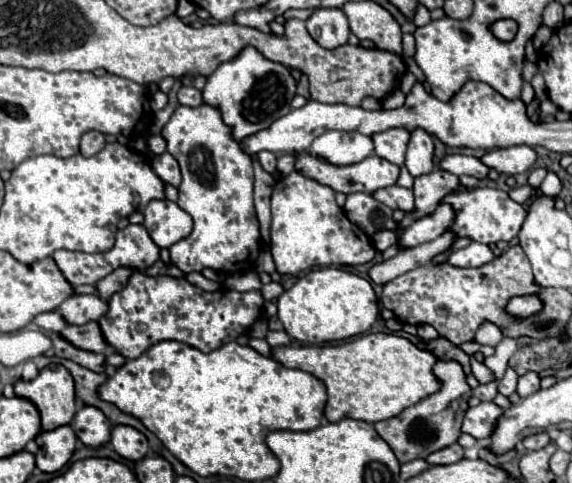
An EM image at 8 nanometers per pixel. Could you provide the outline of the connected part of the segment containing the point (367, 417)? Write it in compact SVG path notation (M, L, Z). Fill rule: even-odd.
M368 333L348 343L324 347L274 347L272 357L290 369L302 369L326 383L328 403L324 417L328 421L344 417L366 423L384 421L442 387L440 379L432 373L438 357L396 333Z

